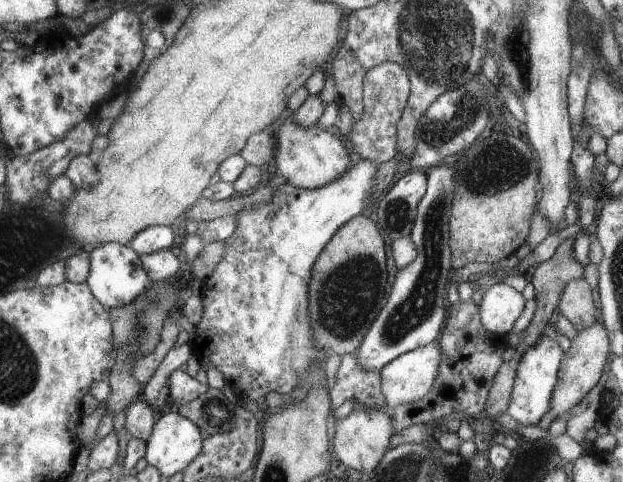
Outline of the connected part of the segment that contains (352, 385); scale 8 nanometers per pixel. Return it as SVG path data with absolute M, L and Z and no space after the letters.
M355 352L341 357L335 369L335 383L328 389L328 394L331 413L346 400L373 411L386 411L385 397L381 395L379 369L361 369L357 365Z

